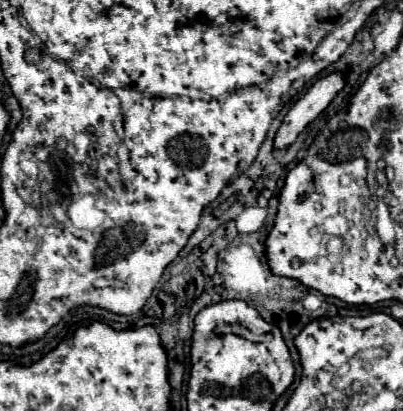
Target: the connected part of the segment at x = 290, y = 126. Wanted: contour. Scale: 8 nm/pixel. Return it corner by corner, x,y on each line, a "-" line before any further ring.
331,72
325,78
319,78
289,110
281,128
275,136
275,148
283,150
295,142
295,138
305,130
309,122
313,122
331,100
345,88
345,72

